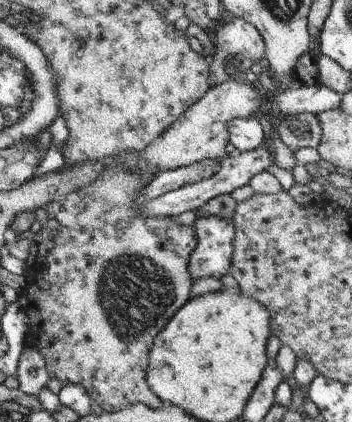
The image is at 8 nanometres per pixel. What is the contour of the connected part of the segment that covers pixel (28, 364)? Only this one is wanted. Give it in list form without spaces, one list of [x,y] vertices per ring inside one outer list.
[[[23,347],[17,360],[18,388],[27,395],[36,395],[50,378],[42,355],[33,347]]]

